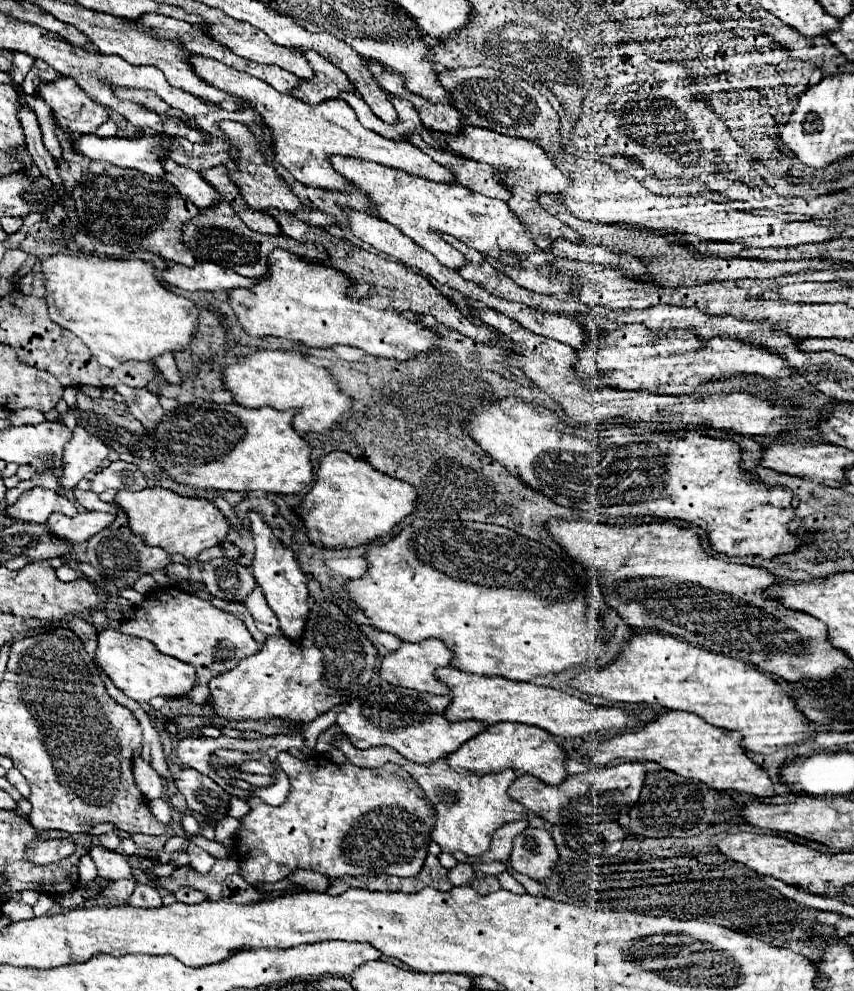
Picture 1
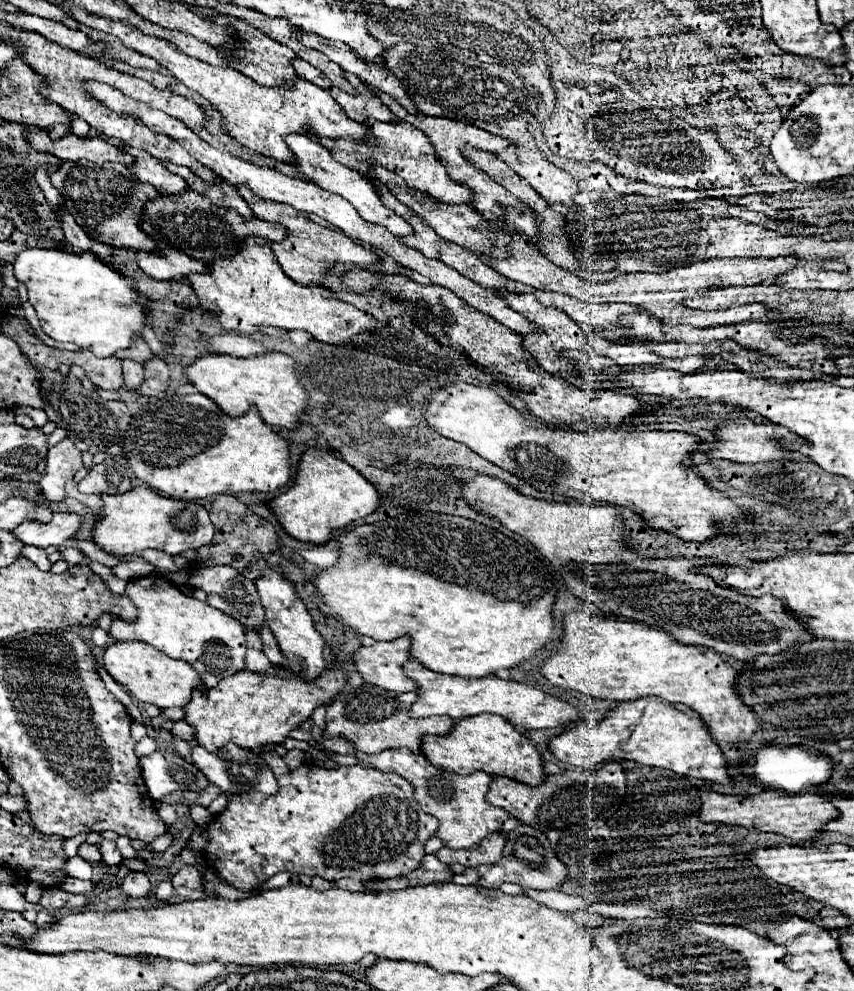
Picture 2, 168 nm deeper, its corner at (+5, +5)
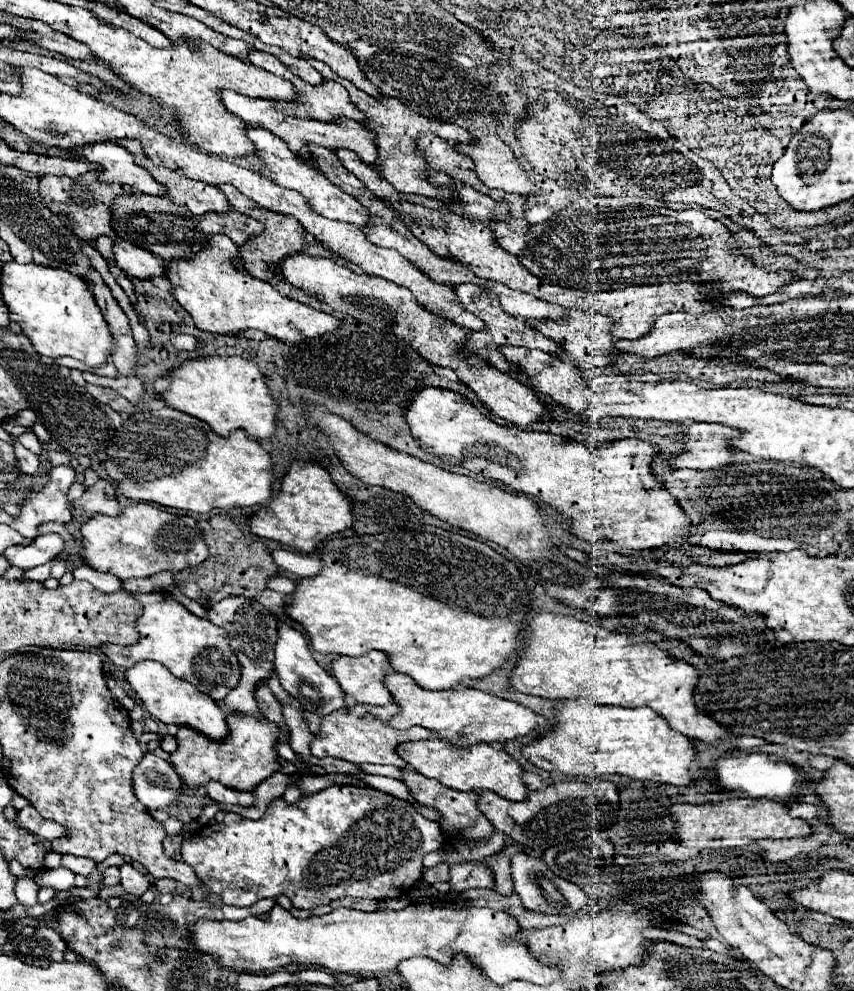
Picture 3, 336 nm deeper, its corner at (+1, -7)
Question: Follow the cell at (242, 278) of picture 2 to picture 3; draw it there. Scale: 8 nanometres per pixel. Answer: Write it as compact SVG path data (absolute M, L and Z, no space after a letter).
M216 233L216 237L208 239L208 245L204 245L204 249L196 257L192 257L192 261L166 261L164 275L172 283L174 299L192 315L192 319L200 331L218 333L218 335L236 335L238 331L244 331L244 329L256 329L256 331L262 331L268 337L274 337L280 341L304 341L304 339L312 339L316 335L332 333L340 325L336 317L316 311L310 305L292 301L292 299L280 295L278 289L274 285L270 285L268 281L256 279L250 273L242 271L238 265L236 243L232 243L228 237L218 235L218 233Z

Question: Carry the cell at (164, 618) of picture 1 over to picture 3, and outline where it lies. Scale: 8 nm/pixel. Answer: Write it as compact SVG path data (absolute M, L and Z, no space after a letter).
M148 593L148 595L134 595L142 607L144 607L144 613L138 617L136 621L136 629L140 633L140 639L134 643L134 645L128 645L128 647L120 647L120 645L114 645L114 643L106 643L100 647L100 653L104 657L108 657L110 663L114 663L116 667L122 667L122 669L130 669L132 665L136 665L138 661L146 661L146 659L152 659L152 661L158 661L162 663L174 677L178 679L184 679L188 683L192 683L198 691L210 695L214 701L222 701L236 685L238 685L238 679L240 679L240 665L238 665L238 659L234 655L234 651L230 649L230 643L228 643L228 633L222 629L222 627L216 627L212 625L208 619L200 619L200 617L194 617L186 607L182 607L180 603L176 603L168 593Z

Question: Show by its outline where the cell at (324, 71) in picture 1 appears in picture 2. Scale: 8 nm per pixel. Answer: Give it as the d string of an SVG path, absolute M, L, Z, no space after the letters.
M216 17L214 21L220 25L234 25L238 31L238 37L244 41L244 49L230 51L232 55L240 57L240 61L242 61L242 65L236 65L238 71L242 71L244 75L252 77L254 81L258 81L260 85L266 85L266 87L292 87L300 79L300 75L294 73L294 69L292 69L292 61L296 59L296 53L292 53L292 49L288 49L286 45L282 45L278 41L272 41L270 37L264 37L264 33L260 33L260 29L256 29L254 25L248 25L246 21L240 21L234 17L228 17L228 19Z

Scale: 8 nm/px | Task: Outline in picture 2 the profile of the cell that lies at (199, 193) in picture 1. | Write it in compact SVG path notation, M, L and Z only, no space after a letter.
M124 147L126 153L130 153L132 157L136 157L136 163L130 167L130 171L140 179L140 181L148 181L150 185L154 185L162 195L176 195L176 193L184 193L188 191L188 183L180 177L170 173L158 159L154 159L150 153L146 153L144 149L134 149L134 147Z

